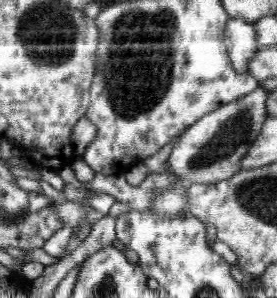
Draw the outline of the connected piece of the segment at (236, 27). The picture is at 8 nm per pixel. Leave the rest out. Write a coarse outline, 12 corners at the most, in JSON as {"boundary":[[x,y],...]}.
{"boundary":[[229,18],[223,37],[232,68],[249,75],[259,48],[254,25]]}

